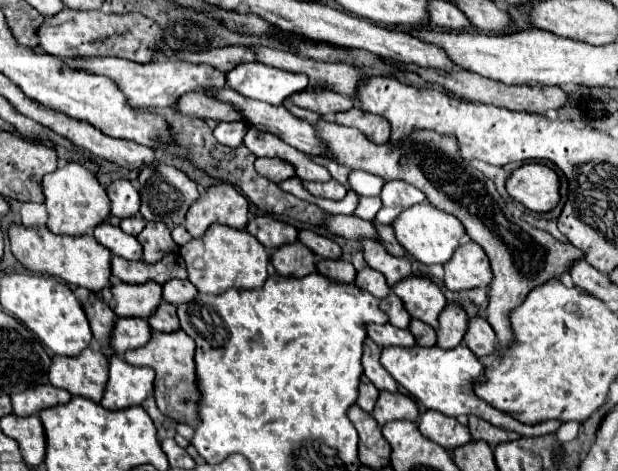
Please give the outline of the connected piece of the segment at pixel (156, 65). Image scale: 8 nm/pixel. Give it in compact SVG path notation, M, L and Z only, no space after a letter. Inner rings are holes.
M168 51L167 55L170 58L162 60L162 62L150 62L150 64L136 64L136 62L122 60L122 58L82 58L82 60L80 58L58 58L58 60L66 62L74 70L86 70L88 74L108 76L110 80L114 80L118 90L122 90L122 94L126 94L126 100L130 102L130 106L134 106L138 110L166 108L166 106L172 106L186 92L210 88L210 86L214 86L214 88L226 86L224 74L214 70L212 66L188 64L188 62L176 60L171 51Z

